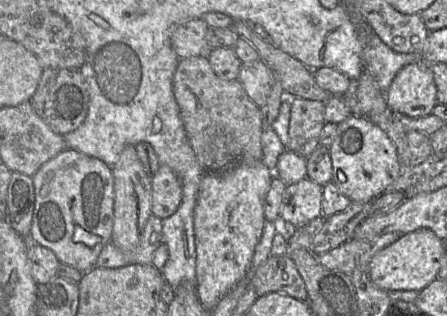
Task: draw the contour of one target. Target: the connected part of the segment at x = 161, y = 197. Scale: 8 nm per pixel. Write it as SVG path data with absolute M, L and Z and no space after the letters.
M160 165L151 179L152 205L154 216L162 220L173 215L182 200L182 186L174 171L165 165Z

